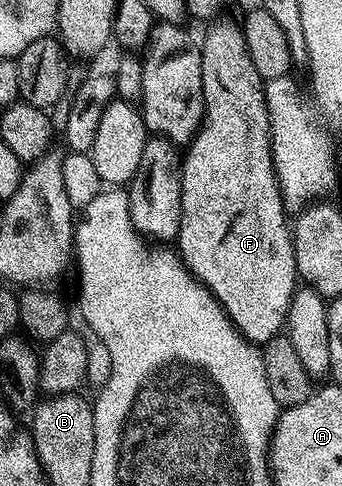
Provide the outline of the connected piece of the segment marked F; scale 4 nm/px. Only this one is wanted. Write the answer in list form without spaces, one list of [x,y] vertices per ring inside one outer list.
[[[218,18],[208,24],[209,32],[205,40],[200,40],[201,64],[203,65],[203,101],[205,102],[205,118],[193,142],[184,148],[181,160],[181,224],[177,230],[175,240],[176,250],[185,262],[189,272],[200,283],[209,288],[215,298],[220,301],[221,308],[229,314],[229,319],[234,327],[251,343],[264,345],[269,340],[282,334],[285,326],[285,315],[289,312],[289,299],[299,286],[295,253],[293,252],[293,237],[290,224],[285,224],[286,200],[283,198],[281,188],[277,186],[277,175],[273,171],[273,146],[269,133],[269,106],[265,100],[266,80],[261,78],[259,69],[255,69],[251,57],[247,53],[245,33],[240,22],[232,23],[229,19]]]

